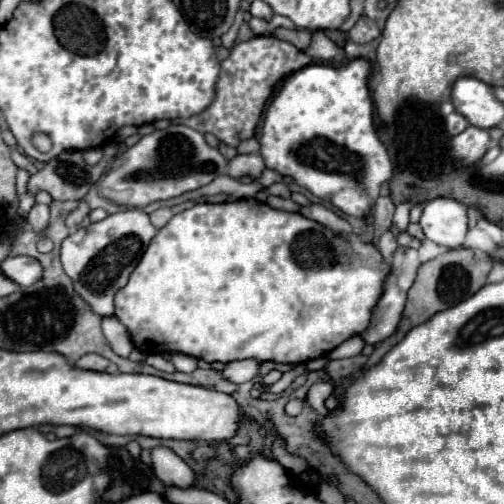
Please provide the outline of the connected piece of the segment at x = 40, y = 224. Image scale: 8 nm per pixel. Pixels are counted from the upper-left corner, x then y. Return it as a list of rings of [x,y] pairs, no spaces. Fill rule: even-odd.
[[[37,203],[37,205],[31,209],[31,213],[29,213],[29,217],[27,217],[27,223],[29,223],[29,227],[31,227],[33,231],[43,233],[45,227],[47,227],[47,223],[49,223],[49,207]]]

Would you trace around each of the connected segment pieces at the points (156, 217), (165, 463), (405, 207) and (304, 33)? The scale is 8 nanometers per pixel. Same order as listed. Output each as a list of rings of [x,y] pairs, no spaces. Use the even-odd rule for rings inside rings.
[[[177,205],[177,207],[157,209],[157,211],[153,211],[153,213],[151,213],[151,221],[153,221],[153,225],[155,225],[157,229],[161,229],[161,227],[165,227],[165,225],[167,225],[167,221],[169,221],[177,211],[181,211],[181,205]]]
[[[169,447],[151,449],[151,461],[155,475],[165,485],[175,485],[175,487],[193,485],[193,477],[195,477],[193,469],[173,449]]]
[[[405,201],[405,203],[399,203],[397,205],[397,211],[395,211],[395,217],[393,217],[393,225],[399,229],[399,231],[405,231],[407,225],[409,225],[409,211],[411,211],[411,203]]]
[[[279,27],[279,29],[273,31],[273,35],[277,39],[283,39],[283,41],[295,45],[301,51],[311,43],[311,33],[307,29],[285,29],[285,27]]]

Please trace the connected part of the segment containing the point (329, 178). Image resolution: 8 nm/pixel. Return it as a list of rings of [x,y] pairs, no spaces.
[[[353,59],[339,67],[311,63],[299,69],[297,73],[289,75],[281,83],[277,95],[273,97],[265,113],[263,131],[259,137],[259,155],[265,159],[267,169],[279,171],[285,177],[293,177],[301,187],[309,189],[313,195],[333,203],[347,215],[355,215],[361,219],[373,211],[381,183],[389,181],[393,175],[389,153],[379,141],[373,125],[373,99],[367,85],[369,69],[371,63],[367,59]]]

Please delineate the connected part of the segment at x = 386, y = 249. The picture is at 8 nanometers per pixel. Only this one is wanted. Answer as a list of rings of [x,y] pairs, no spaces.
[[[387,229],[387,231],[381,233],[377,247],[381,249],[381,253],[383,253],[385,259],[389,259],[389,257],[395,253],[395,249],[397,249],[397,239],[395,239],[395,235],[391,233],[391,229]]]

